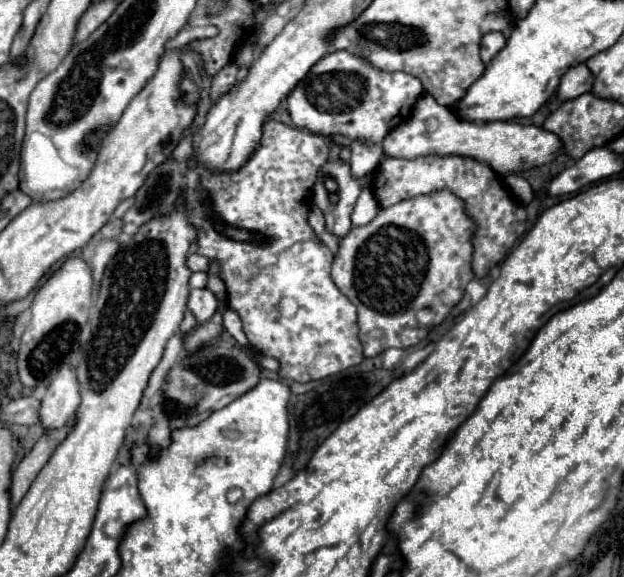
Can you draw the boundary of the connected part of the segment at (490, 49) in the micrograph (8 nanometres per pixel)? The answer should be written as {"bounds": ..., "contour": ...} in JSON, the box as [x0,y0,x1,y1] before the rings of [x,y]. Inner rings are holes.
{"bounds":[482,32,506,64],"contour":[[[500,32],[486,34],[484,40],[482,40],[482,60],[484,60],[484,64],[488,64],[504,48],[504,44],[506,44],[504,34],[500,34]]]}

